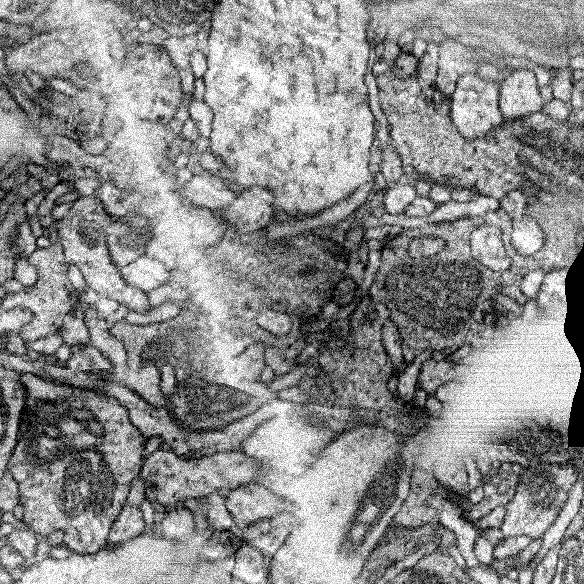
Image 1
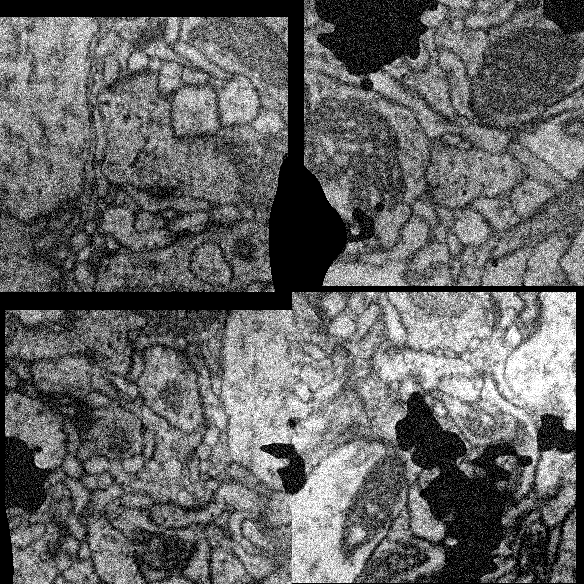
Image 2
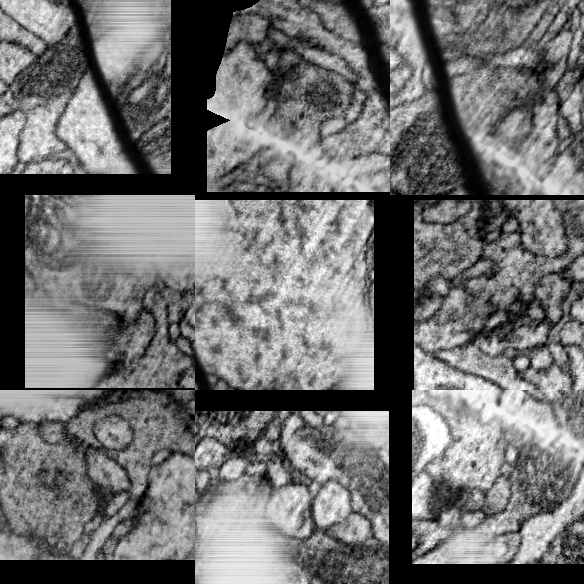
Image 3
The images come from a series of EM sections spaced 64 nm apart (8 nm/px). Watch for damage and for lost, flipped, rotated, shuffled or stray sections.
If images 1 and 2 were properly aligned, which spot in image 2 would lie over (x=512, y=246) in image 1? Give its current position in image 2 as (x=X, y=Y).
(x=230, y=261)

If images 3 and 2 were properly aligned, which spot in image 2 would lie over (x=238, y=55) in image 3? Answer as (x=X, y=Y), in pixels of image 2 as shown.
(x=48, y=393)

